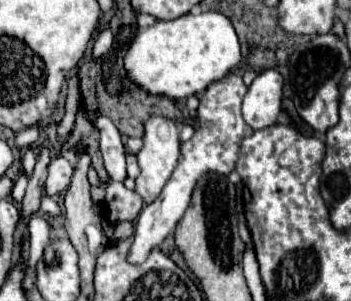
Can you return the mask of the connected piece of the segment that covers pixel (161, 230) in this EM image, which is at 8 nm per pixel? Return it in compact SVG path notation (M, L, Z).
M229 74L229 76L213 82L205 90L201 104L197 108L195 134L189 142L181 144L181 160L177 164L177 170L173 172L173 178L165 184L159 198L155 202L147 204L135 220L133 242L131 242L131 248L127 254L129 264L143 264L147 260L149 252L153 248L157 248L175 230L177 222L181 220L181 216L185 214L185 210L191 202L193 186L195 186L197 178L201 178L201 174L217 172L217 174L227 176L235 168L237 156L239 156L239 146L241 146L243 138L253 134L253 128L247 126L241 116L241 100L243 100L245 92L247 92L247 86L243 84L241 76L237 76L237 74Z

